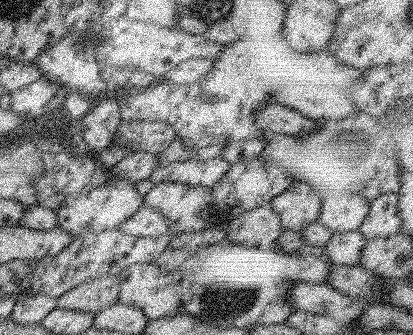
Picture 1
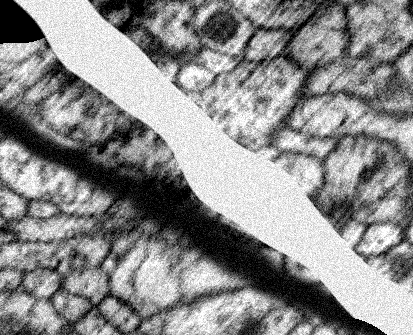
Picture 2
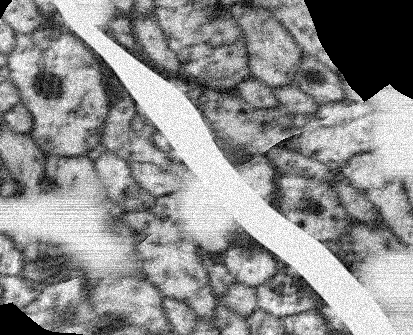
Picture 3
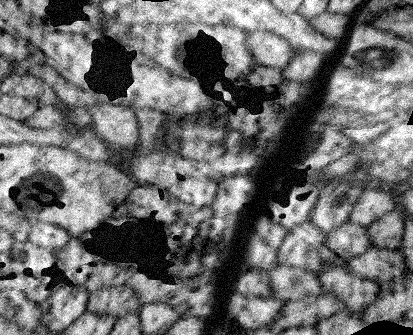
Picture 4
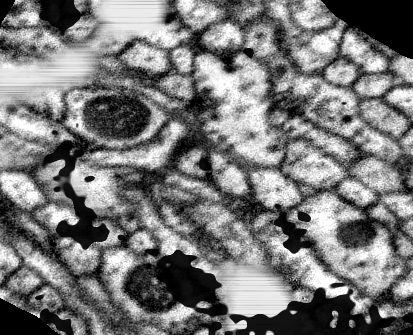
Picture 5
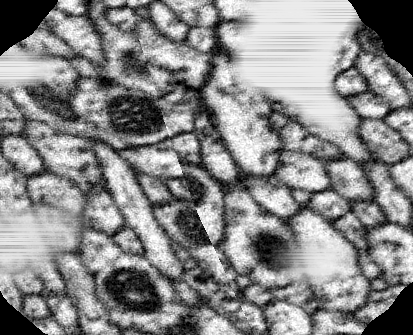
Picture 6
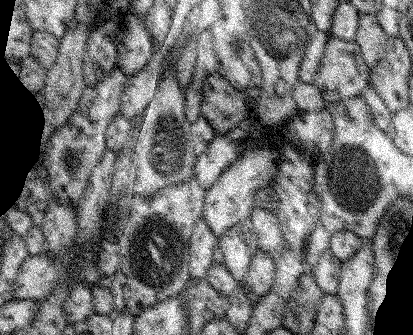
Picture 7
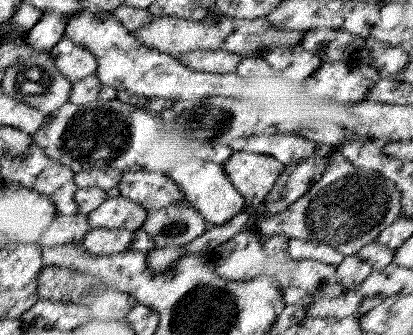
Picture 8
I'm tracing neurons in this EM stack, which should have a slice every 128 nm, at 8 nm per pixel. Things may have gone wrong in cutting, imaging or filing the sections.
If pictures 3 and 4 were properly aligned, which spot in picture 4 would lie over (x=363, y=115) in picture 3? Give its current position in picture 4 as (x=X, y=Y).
(x=290, y=91)

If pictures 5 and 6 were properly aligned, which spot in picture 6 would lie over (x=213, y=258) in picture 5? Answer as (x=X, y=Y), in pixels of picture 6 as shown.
(x=201, y=276)

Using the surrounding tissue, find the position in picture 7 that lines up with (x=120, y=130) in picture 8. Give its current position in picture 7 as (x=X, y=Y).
(x=156, y=225)

